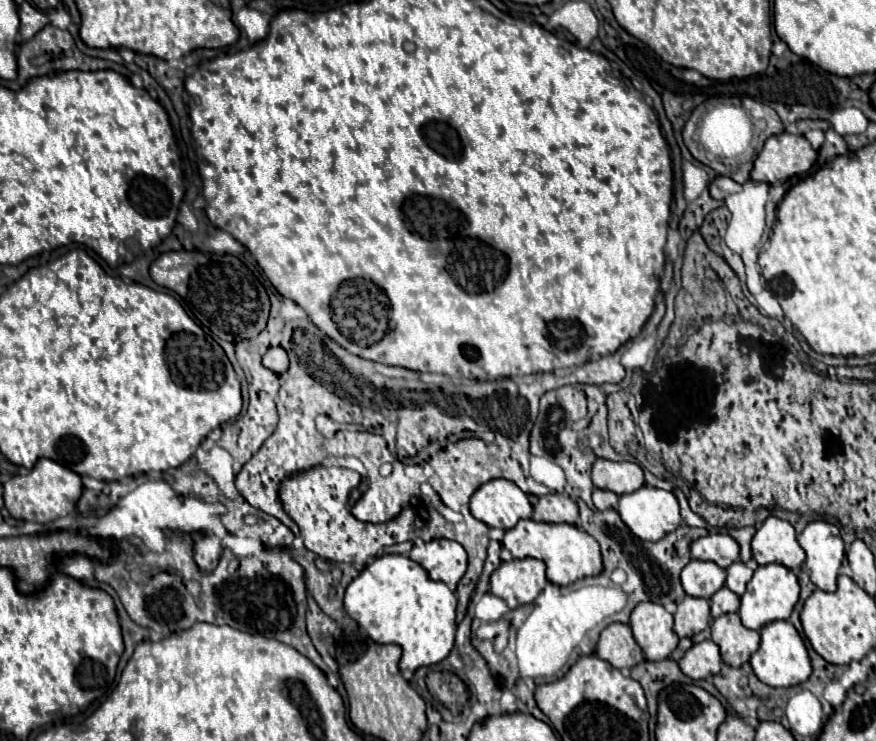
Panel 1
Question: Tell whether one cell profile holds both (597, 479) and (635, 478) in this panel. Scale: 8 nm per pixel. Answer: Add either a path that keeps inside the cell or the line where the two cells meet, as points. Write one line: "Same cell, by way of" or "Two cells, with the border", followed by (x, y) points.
Same cell, by way of (616, 472)

